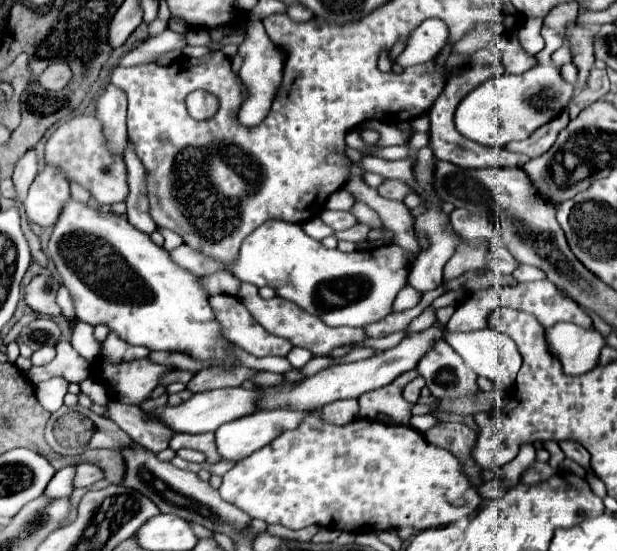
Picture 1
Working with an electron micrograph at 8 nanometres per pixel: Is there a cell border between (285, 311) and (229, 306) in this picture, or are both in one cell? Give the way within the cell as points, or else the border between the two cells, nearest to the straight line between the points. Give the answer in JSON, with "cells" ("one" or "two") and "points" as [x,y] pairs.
{"cells":"two","points":[[236,296],[249,309],[251,316],[267,332],[286,338],[288,341],[291,341],[294,347]]}

